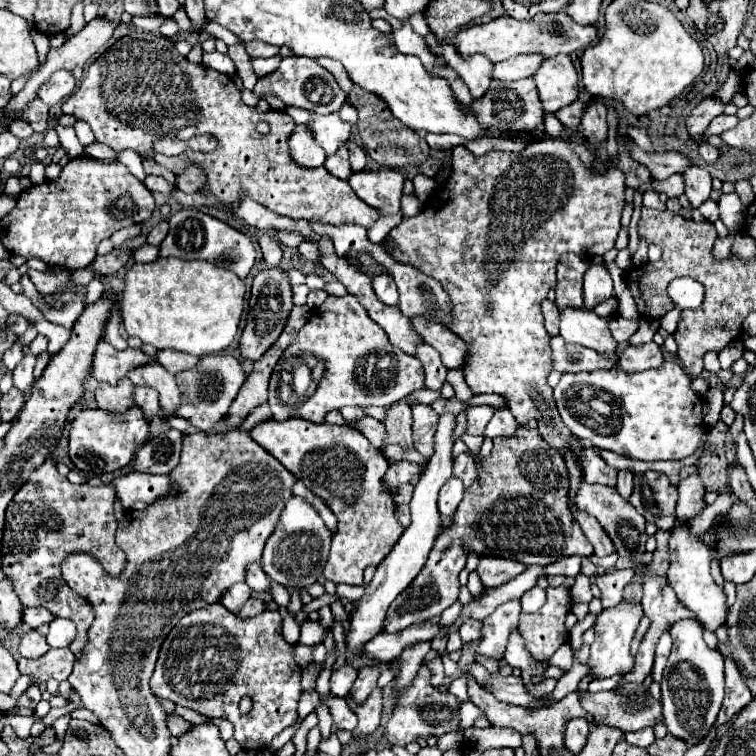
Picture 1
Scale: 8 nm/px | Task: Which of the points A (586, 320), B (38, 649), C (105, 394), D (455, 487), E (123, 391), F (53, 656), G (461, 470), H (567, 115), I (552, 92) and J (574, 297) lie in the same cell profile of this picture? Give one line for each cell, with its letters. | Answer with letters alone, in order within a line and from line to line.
A
B
C E
D
F
G
H
I
J

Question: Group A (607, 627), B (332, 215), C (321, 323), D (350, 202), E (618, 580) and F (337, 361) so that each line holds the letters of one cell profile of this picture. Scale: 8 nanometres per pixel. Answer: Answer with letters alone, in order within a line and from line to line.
A
B D
C F
E

